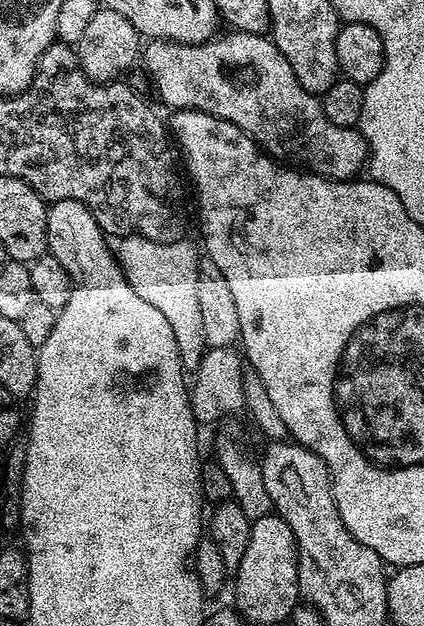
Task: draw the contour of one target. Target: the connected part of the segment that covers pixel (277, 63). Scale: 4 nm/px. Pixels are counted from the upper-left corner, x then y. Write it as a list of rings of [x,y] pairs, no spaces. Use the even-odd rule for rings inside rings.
[[[229,30],[228,35],[225,33],[217,34],[216,38],[208,39],[205,43],[175,43],[169,39],[151,40],[143,48],[142,64],[148,70],[148,75],[152,78],[152,87],[160,94],[162,102],[168,106],[168,109],[183,109],[189,107],[195,111],[205,111],[211,115],[222,117],[226,121],[230,121],[234,125],[238,125],[238,129],[242,129],[254,142],[260,144],[261,148],[273,159],[284,165],[291,165],[296,169],[303,169],[309,173],[315,173],[330,179],[351,180],[359,171],[365,170],[368,161],[368,142],[364,140],[364,136],[360,134],[356,127],[343,127],[342,125],[334,125],[334,121],[330,121],[330,117],[326,117],[326,113],[322,109],[320,99],[312,95],[306,89],[302,89],[302,85],[298,85],[298,77],[294,77],[294,69],[290,69],[290,61],[286,61],[286,57],[282,57],[282,53],[277,49],[276,44],[272,42],[267,34],[255,35],[254,33],[246,33],[245,31]]]

